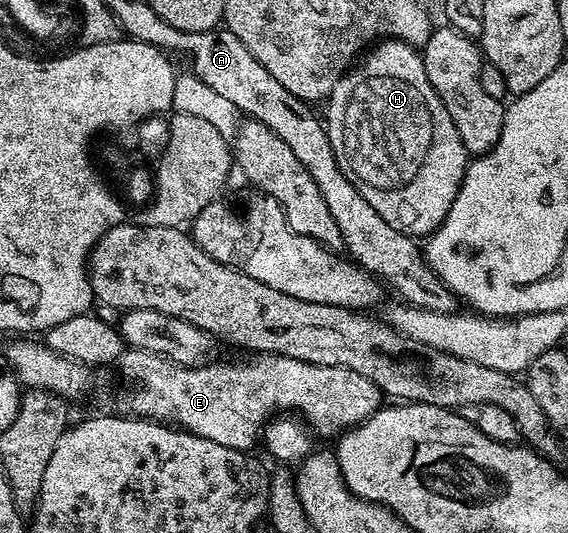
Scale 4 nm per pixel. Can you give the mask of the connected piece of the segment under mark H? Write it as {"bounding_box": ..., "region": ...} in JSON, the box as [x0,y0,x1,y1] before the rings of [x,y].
{"bounding_box":[324,41,468,240],"region":[[[379,41],[353,69],[343,74],[324,107],[326,135],[330,137],[344,176],[352,180],[356,192],[360,192],[392,228],[415,240],[433,234],[448,216],[452,200],[456,200],[460,192],[468,155],[456,124],[452,124],[452,116],[448,116],[448,108],[444,108],[444,100],[440,100],[436,88],[428,82],[421,53],[406,42]]]}

